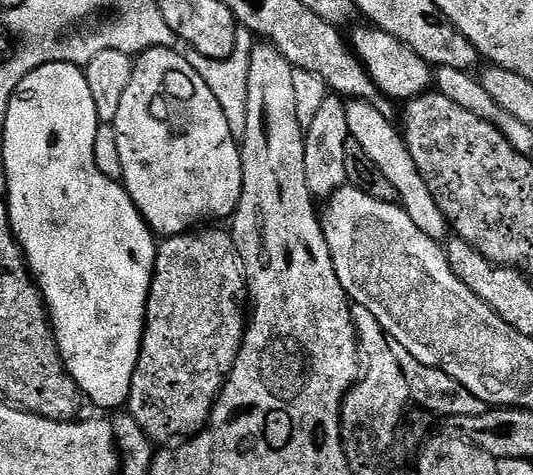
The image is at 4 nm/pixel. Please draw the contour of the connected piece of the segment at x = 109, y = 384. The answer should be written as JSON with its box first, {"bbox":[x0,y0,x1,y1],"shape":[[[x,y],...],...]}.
{"bbox":[21,84,159,409],"shape":[[[66,84],[58,93],[60,96],[69,96],[69,104],[61,104],[61,100],[53,100],[53,104],[49,104],[49,108],[45,108],[45,112],[40,112],[40,120],[33,119],[33,144],[29,144],[29,156],[25,156],[25,176],[29,176],[29,192],[25,192],[21,198],[23,206],[25,206],[23,220],[24,216],[26,220],[21,224],[23,248],[28,267],[30,269],[33,267],[34,273],[32,272],[32,275],[42,296],[45,297],[54,332],[57,334],[57,344],[60,346],[61,356],[64,358],[65,368],[72,374],[76,384],[80,386],[81,392],[84,392],[96,409],[121,408],[131,396],[133,380],[137,376],[141,362],[141,350],[138,337],[130,337],[125,333],[125,324],[127,323],[125,320],[125,280],[121,280],[121,276],[117,276],[117,244],[121,244],[121,240],[129,240],[129,317],[134,322],[140,322],[146,318],[149,308],[149,296],[159,258],[157,246],[159,240],[150,225],[146,223],[134,199],[128,196],[120,183],[113,184],[112,178],[97,165],[97,135],[101,132],[101,112],[97,109],[97,104],[99,105],[98,93],[94,88],[85,88],[85,84]]]}

